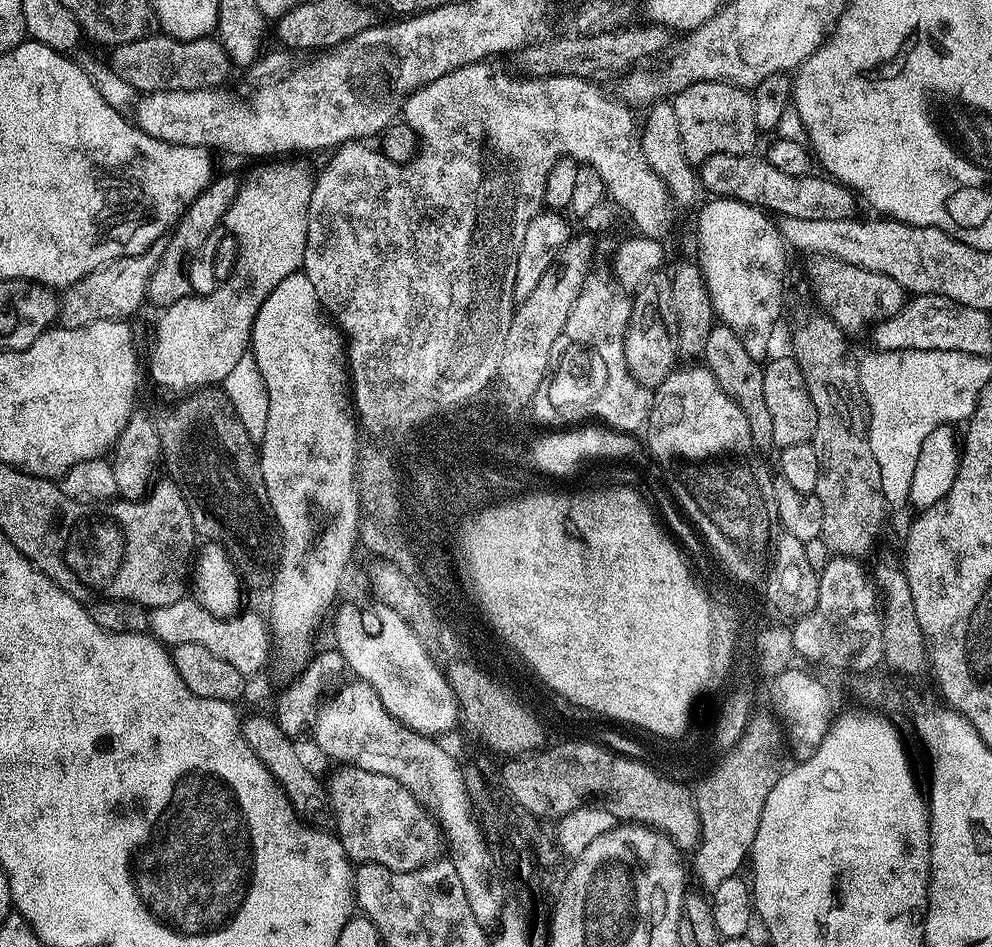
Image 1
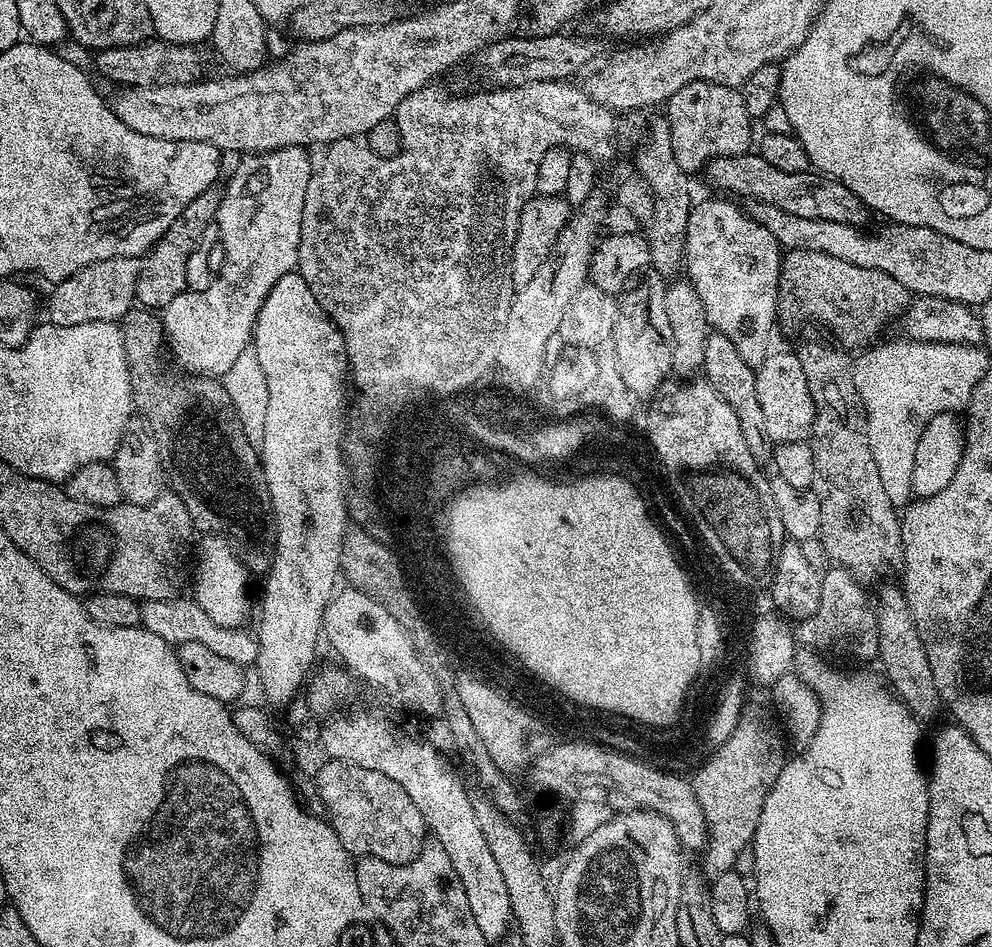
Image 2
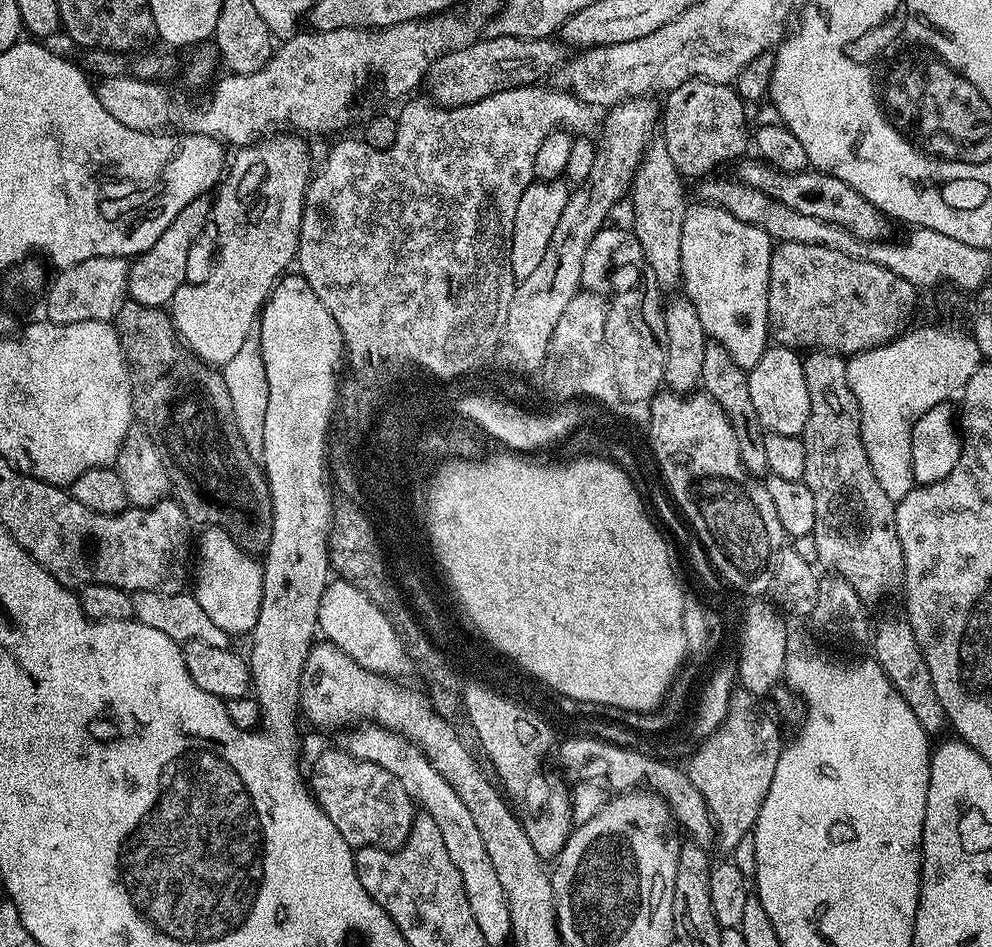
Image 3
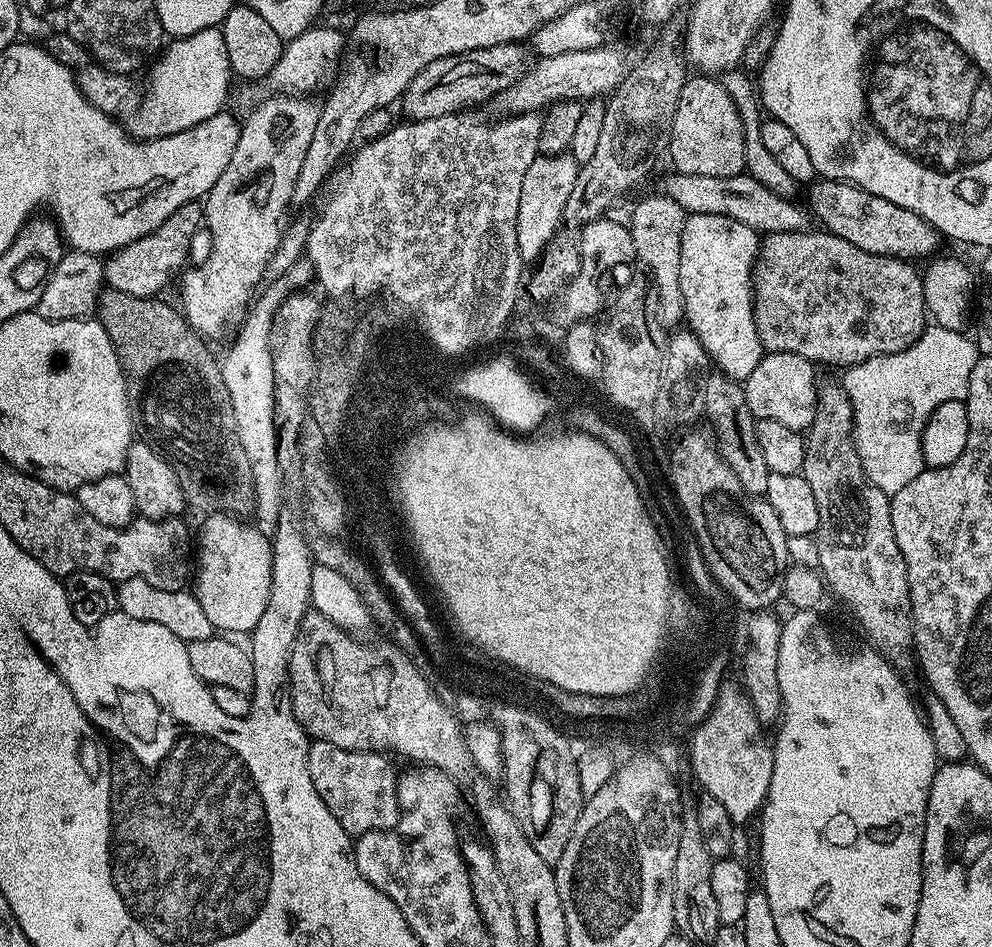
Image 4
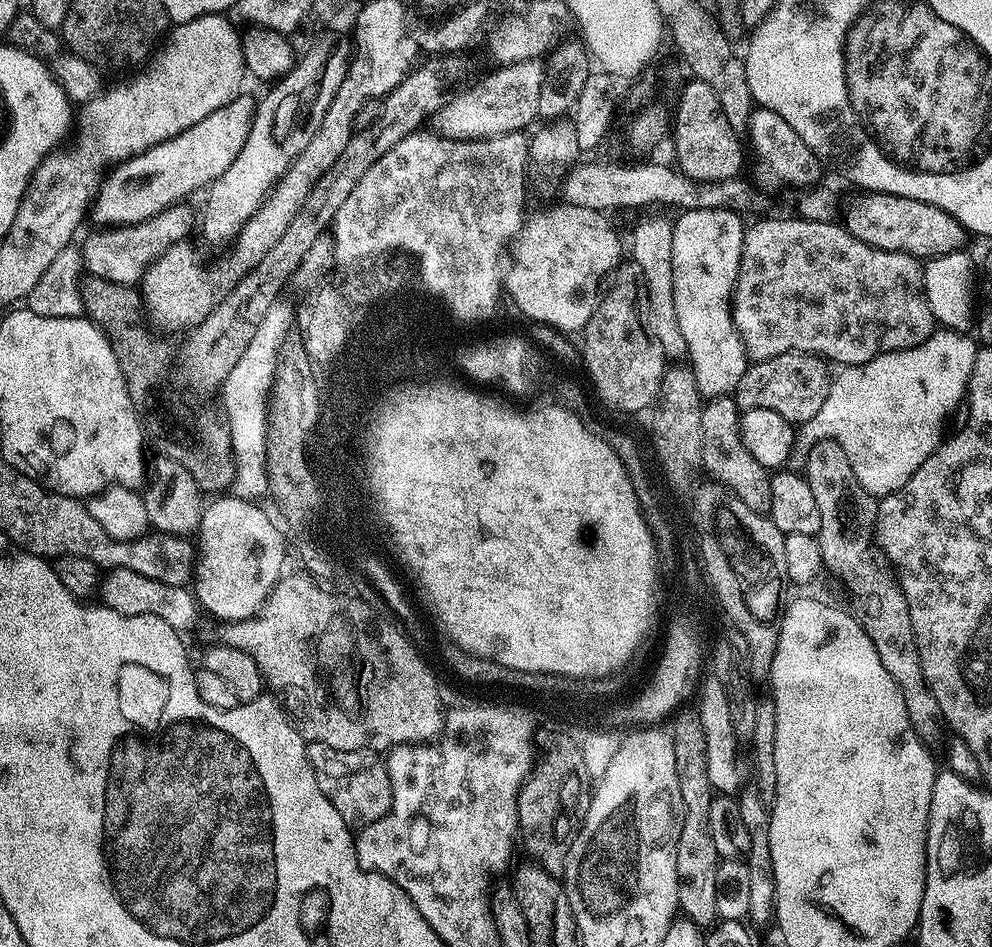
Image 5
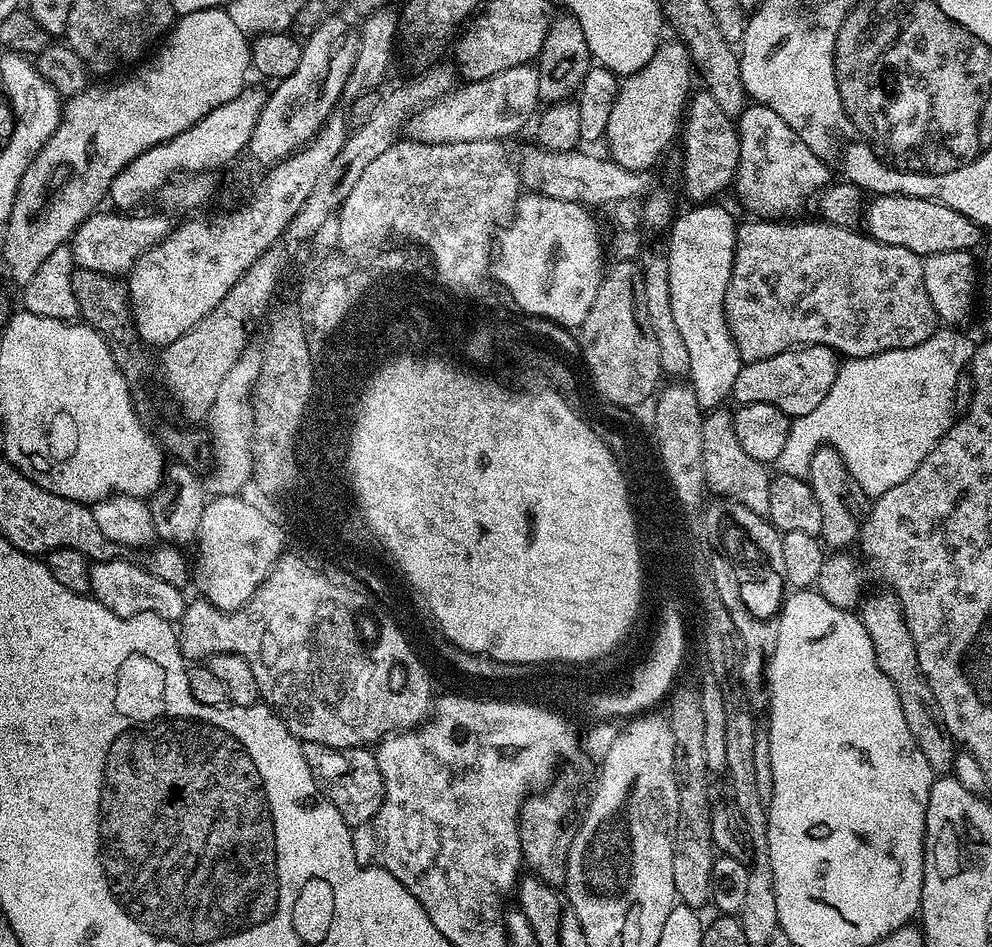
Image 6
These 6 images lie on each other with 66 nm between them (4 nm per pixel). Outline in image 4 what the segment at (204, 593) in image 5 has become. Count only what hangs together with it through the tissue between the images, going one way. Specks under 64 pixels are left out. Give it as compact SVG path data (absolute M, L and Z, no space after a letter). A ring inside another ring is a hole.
M211 513L206 516L206 520L196 538L196 563L194 566L194 584L196 580L196 588L194 587L194 594L199 600L199 605L202 606L202 610L205 611L206 616L210 618L213 629L220 631L224 634L236 634L232 632L245 632L245 634L251 633L258 624L258 619L262 618L262 613L266 608L266 602L269 600L270 582L272 581L273 574L273 556L272 556L272 544L271 539L265 536L259 527L252 527L246 523L247 521L238 519L237 517L229 513Z

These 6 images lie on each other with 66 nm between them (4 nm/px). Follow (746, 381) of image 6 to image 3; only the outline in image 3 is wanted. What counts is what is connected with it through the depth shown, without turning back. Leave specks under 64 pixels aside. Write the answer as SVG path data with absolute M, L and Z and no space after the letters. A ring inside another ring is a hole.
M770 346L747 373L750 399L754 402L754 410L758 410L760 425L768 432L800 436L806 418L810 418L810 390L806 386L801 353L794 348Z

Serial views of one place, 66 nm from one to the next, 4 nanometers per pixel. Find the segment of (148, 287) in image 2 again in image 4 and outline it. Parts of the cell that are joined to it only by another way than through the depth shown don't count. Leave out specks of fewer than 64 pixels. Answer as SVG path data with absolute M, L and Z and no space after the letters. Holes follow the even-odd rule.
M200 200L186 202L186 206L178 206L158 230L150 235L130 242L125 248L117 248L107 257L104 264L104 278L109 289L125 292L131 296L147 296L156 298L160 291L172 280L172 275L183 264L189 263L188 251L195 232L204 224L204 205Z

